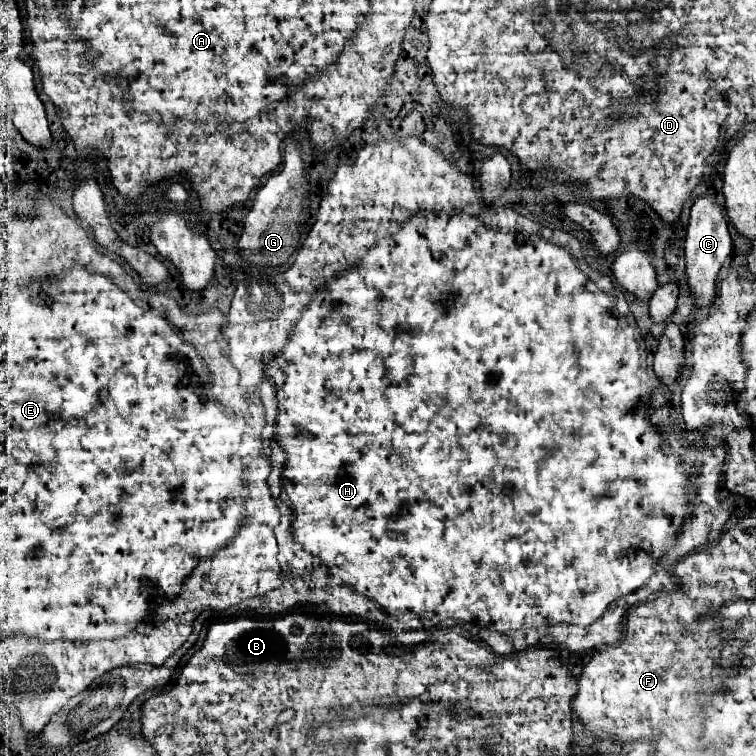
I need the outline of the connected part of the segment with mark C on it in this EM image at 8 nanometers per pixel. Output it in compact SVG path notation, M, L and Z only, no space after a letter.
M701 194L695 204L691 206L691 220L687 226L685 238L685 262L687 262L687 280L693 296L697 298L697 308L709 306L715 296L715 280L725 262L731 254L731 236L727 230L727 220L723 208L715 202L713 194Z

